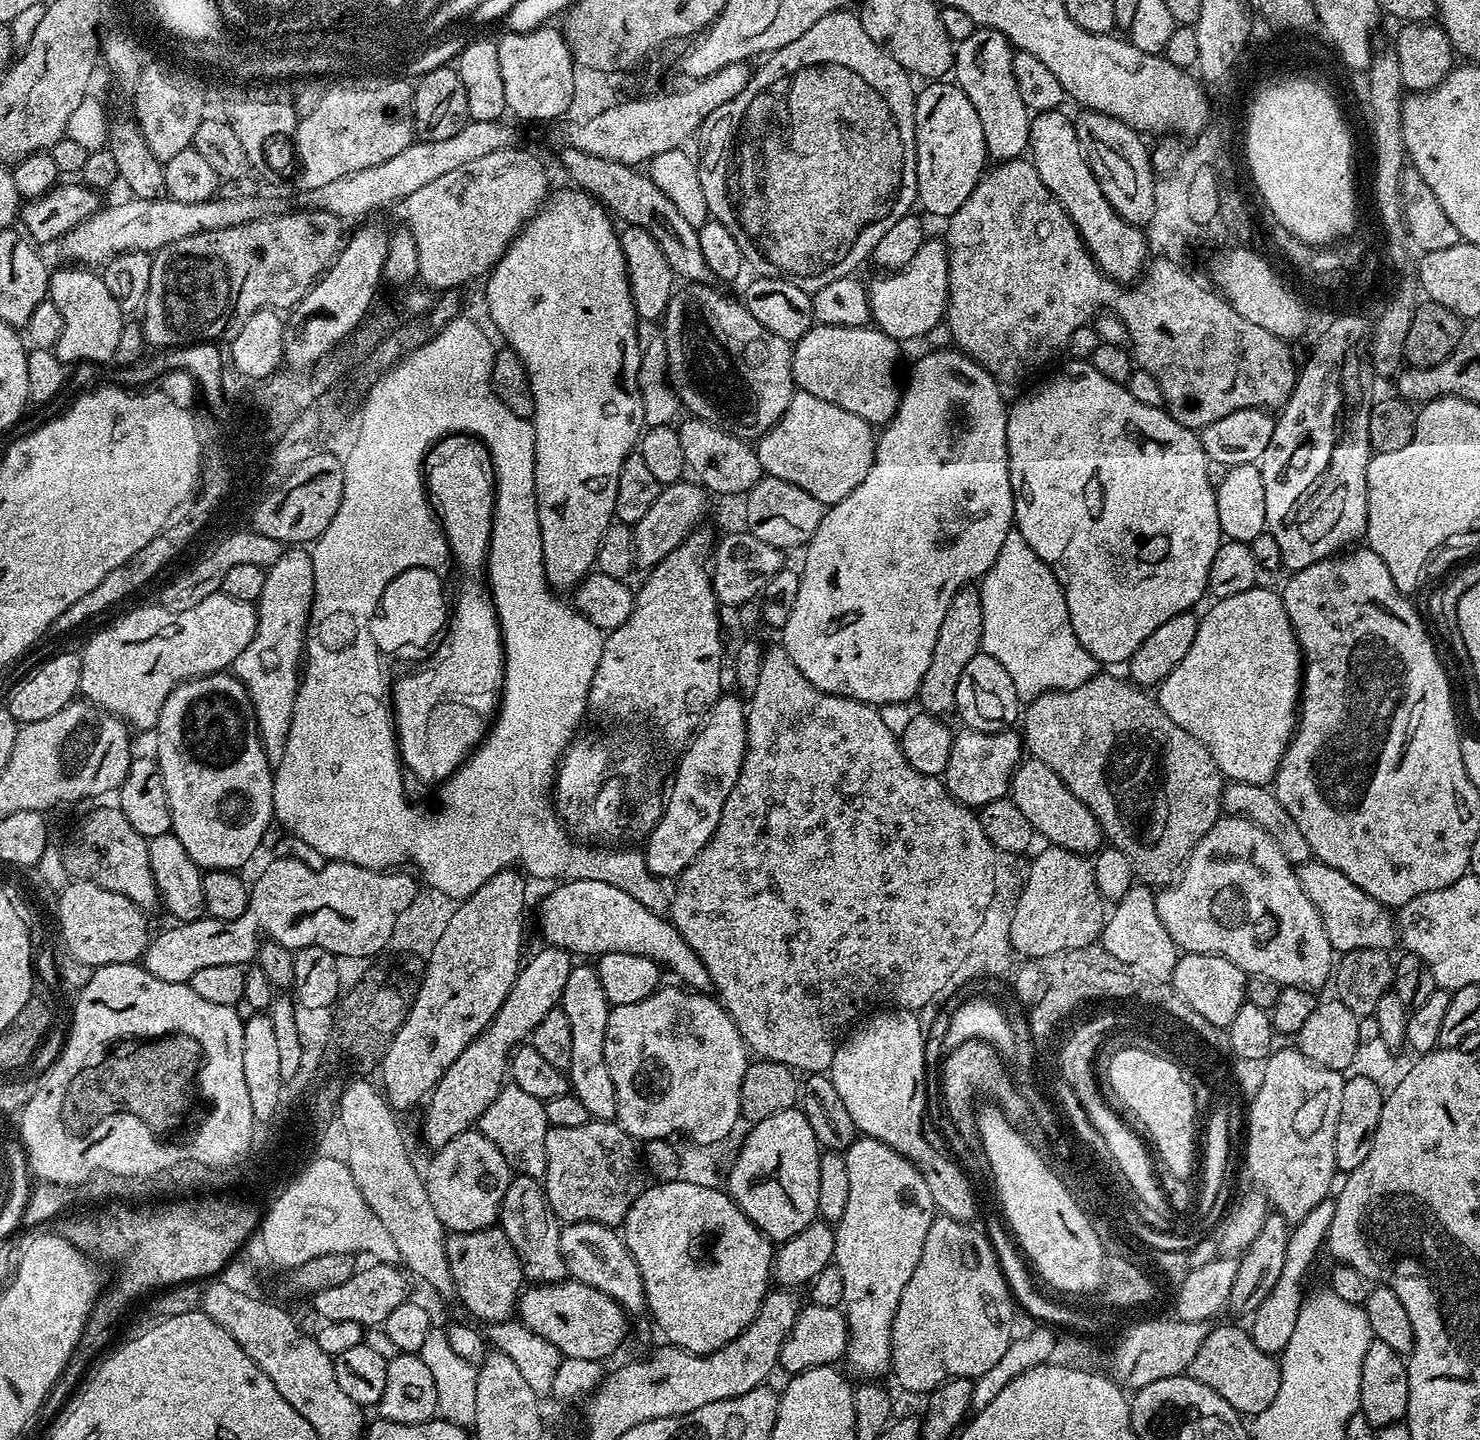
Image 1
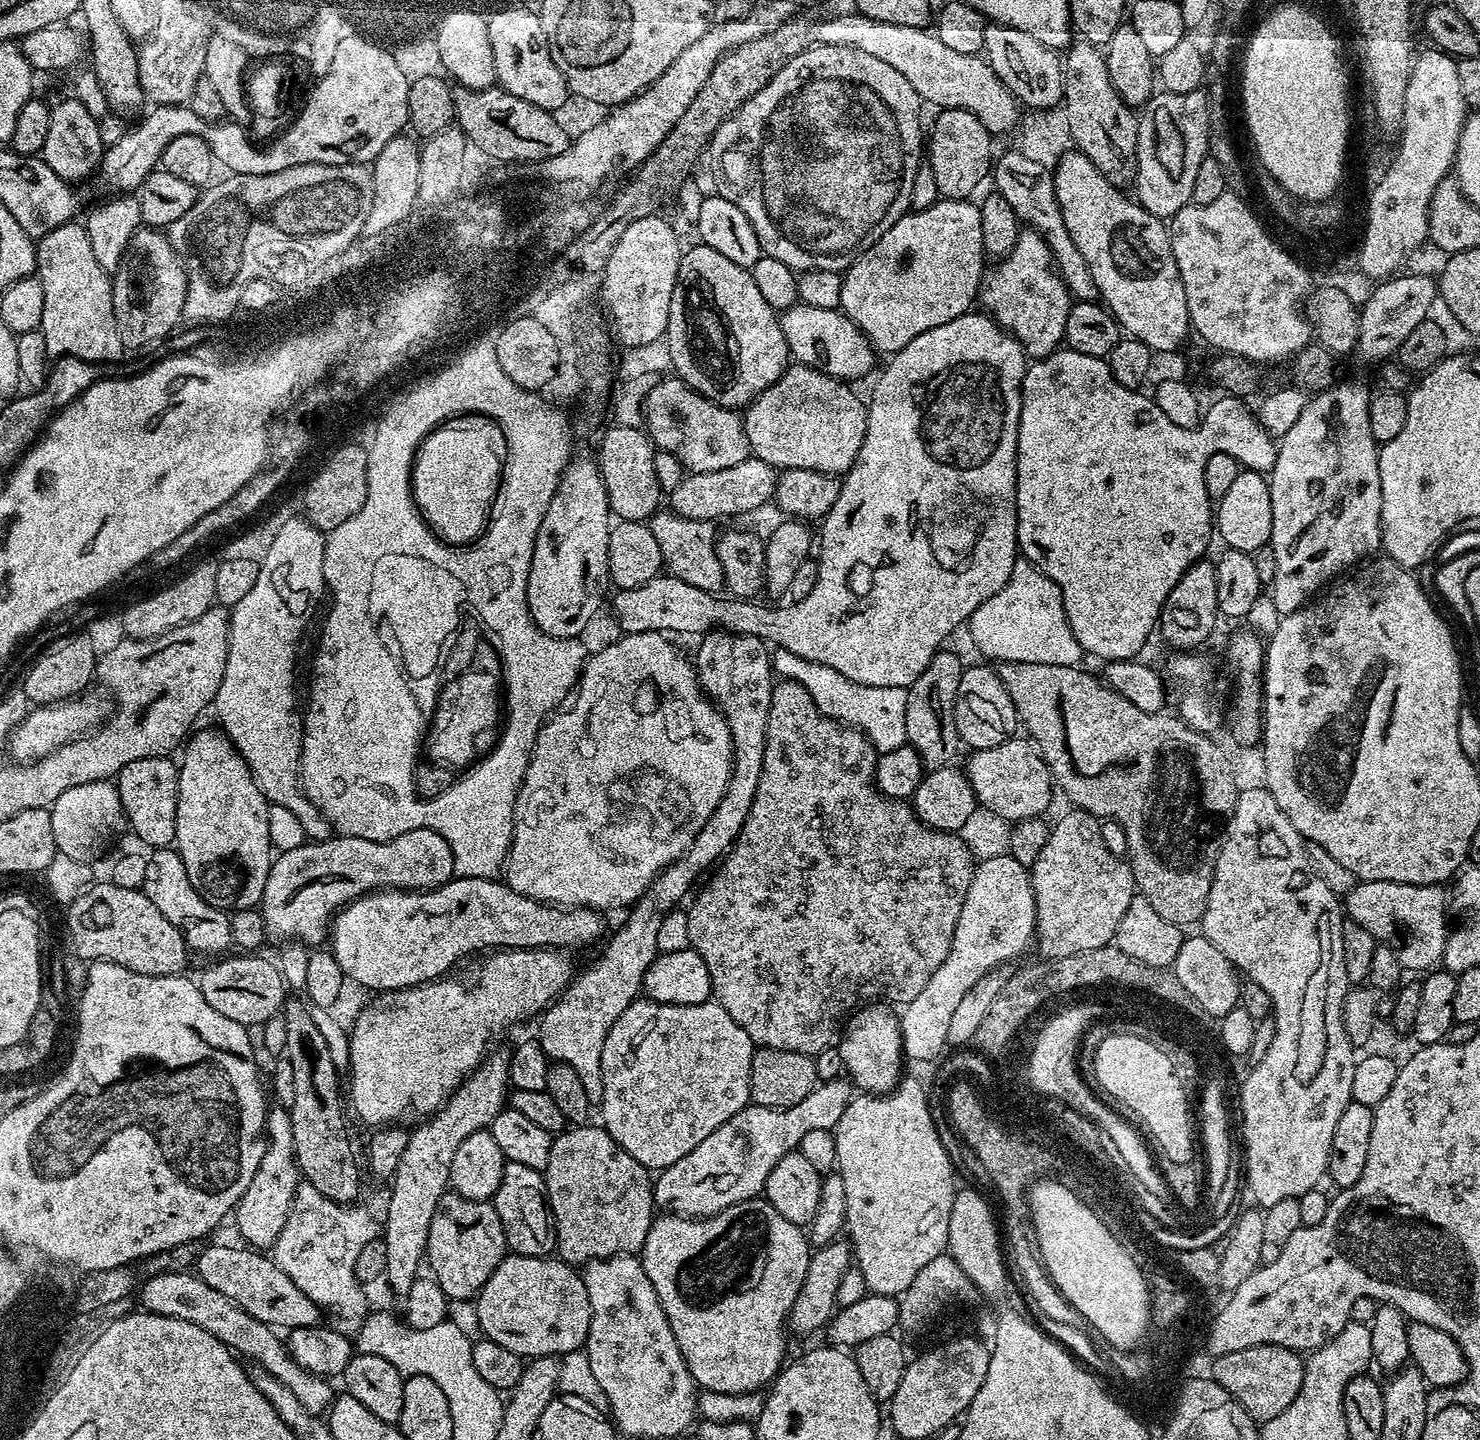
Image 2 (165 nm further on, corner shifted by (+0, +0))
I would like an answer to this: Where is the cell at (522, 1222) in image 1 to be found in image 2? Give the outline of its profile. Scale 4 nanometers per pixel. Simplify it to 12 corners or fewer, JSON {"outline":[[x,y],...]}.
{"outline":[[507,1162],[492,1203],[517,1256],[552,1256],[544,1173]]}

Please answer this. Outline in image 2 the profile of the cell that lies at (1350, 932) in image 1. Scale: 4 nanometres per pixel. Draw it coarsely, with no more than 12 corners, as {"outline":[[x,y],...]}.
{"outline":[[1362,880],[1353,924],[1395,948],[1401,969],[1443,961],[1441,885]]}

